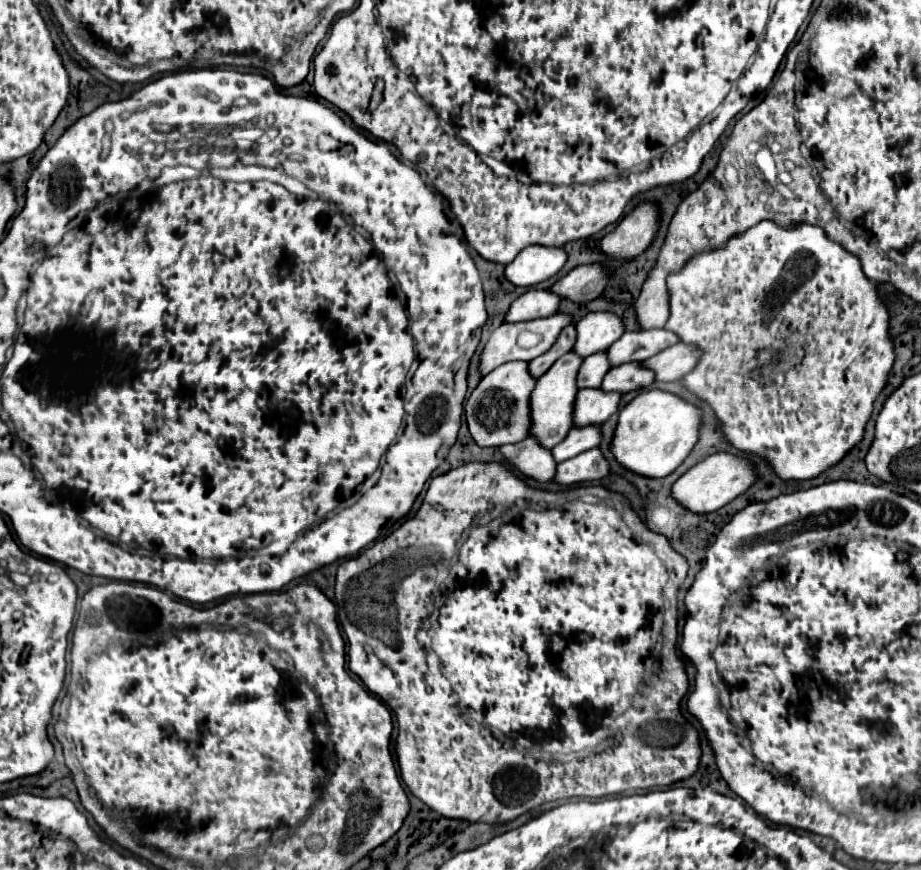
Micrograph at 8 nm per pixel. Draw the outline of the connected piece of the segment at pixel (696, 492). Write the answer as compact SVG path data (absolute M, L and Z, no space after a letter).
M718 452L708 456L700 464L692 466L686 474L682 474L672 486L672 498L688 512L708 514L708 512L720 510L722 506L732 502L736 496L744 494L754 482L756 482L756 472L750 460L732 456L728 452Z

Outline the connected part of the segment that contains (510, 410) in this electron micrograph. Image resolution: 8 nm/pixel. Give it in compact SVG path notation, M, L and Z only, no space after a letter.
M508 362L500 368L492 370L488 376L480 380L476 390L470 394L464 412L470 436L482 448L496 448L504 444L516 444L528 436L530 410L528 398L532 394L536 380L528 372L528 364Z

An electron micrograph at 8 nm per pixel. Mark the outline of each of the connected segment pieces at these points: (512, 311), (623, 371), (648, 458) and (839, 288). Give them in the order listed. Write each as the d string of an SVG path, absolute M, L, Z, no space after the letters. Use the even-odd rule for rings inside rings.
M528 290L512 306L508 308L504 322L526 322L526 320L536 320L536 318L546 318L556 314L560 304L558 296L552 296L548 290Z
M622 364L620 368L610 368L608 370L600 390L626 394L626 392L632 392L632 390L648 388L652 382L654 382L652 372L648 372L640 364L626 364L626 366Z
M640 392L630 404L622 408L614 438L610 442L610 452L614 454L616 462L628 472L644 478L664 478L674 472L694 448L698 440L698 426L700 410L696 406L670 392Z
M762 220L750 226L746 232L732 236L726 242L726 246L694 254L684 264L684 268L668 274L666 282L668 282L668 294L670 294L670 300L668 300L670 318L664 324L664 330L674 332L680 338L680 342L694 346L702 352L702 356L698 358L698 364L686 376L682 376L680 382L688 392L692 392L696 398L700 398L714 410L718 418L718 428L722 432L722 440L726 440L740 452L764 458L772 466L774 474L784 482L786 480L812 480L820 476L822 472L826 472L828 468L836 466L852 448L862 444L866 424L872 416L874 400L886 388L888 374L896 360L896 352L894 352L894 336L890 336L890 312L878 292L878 284L864 276L858 256L852 256L844 246L830 240L820 226L796 224L792 228L784 228L772 220ZM763 349L768 351L768 356L774 358L778 366L774 368L772 364L768 368L770 376L758 380L750 376L750 366L754 368L758 364L756 354Z

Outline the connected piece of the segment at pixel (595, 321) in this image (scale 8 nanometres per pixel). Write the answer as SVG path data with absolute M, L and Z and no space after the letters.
M590 312L576 324L576 344L574 352L580 358L586 358L596 352L604 352L612 342L624 334L622 320L612 312Z

